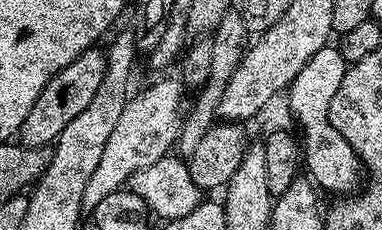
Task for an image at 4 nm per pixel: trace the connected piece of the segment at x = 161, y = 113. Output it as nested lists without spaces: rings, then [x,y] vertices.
[[[180,79],[157,80],[149,84],[141,93],[130,95],[127,106],[115,126],[111,138],[107,138],[107,147],[103,149],[103,158],[83,190],[83,209],[91,210],[99,205],[107,194],[124,189],[132,181],[136,172],[159,162],[159,158],[170,155],[176,145],[177,135],[181,132],[183,109],[186,107],[186,89]]]

